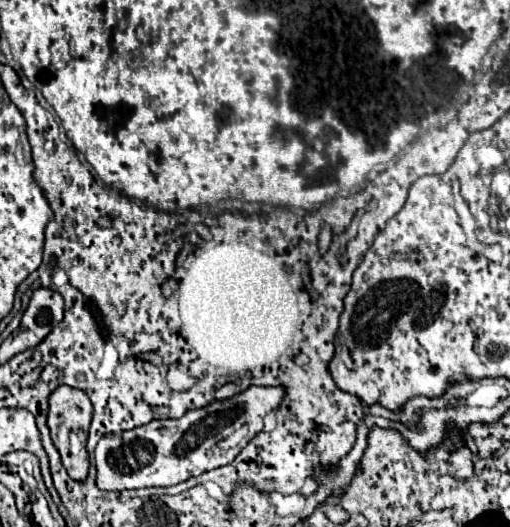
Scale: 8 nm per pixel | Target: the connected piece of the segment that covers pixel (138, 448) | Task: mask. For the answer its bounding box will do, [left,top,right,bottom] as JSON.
[95,386,285,490]

